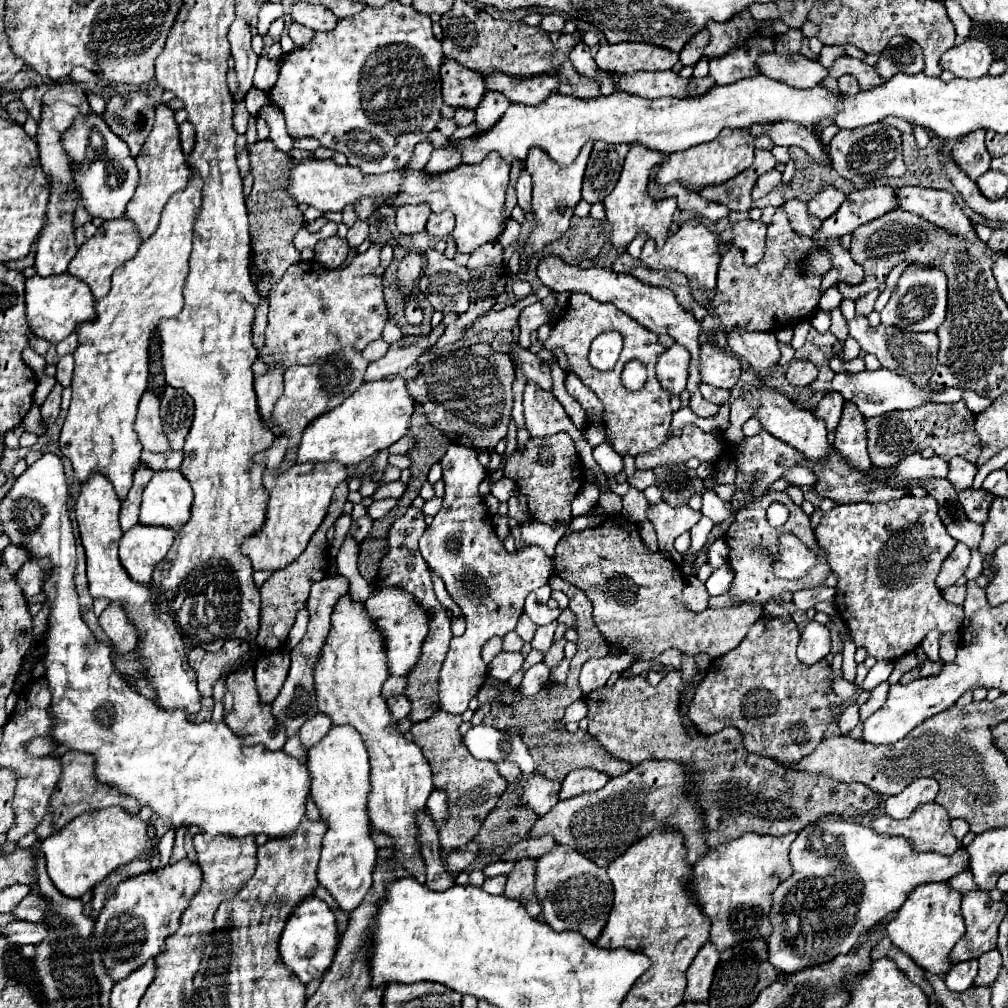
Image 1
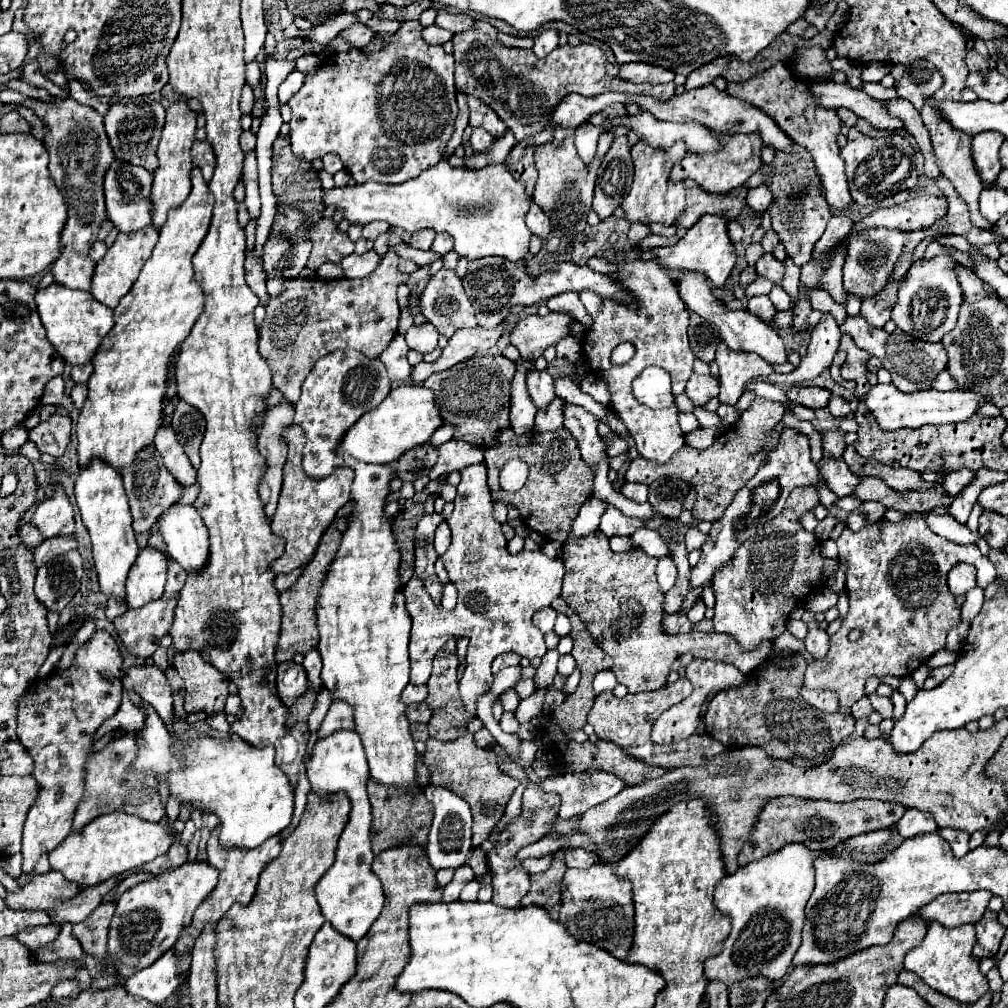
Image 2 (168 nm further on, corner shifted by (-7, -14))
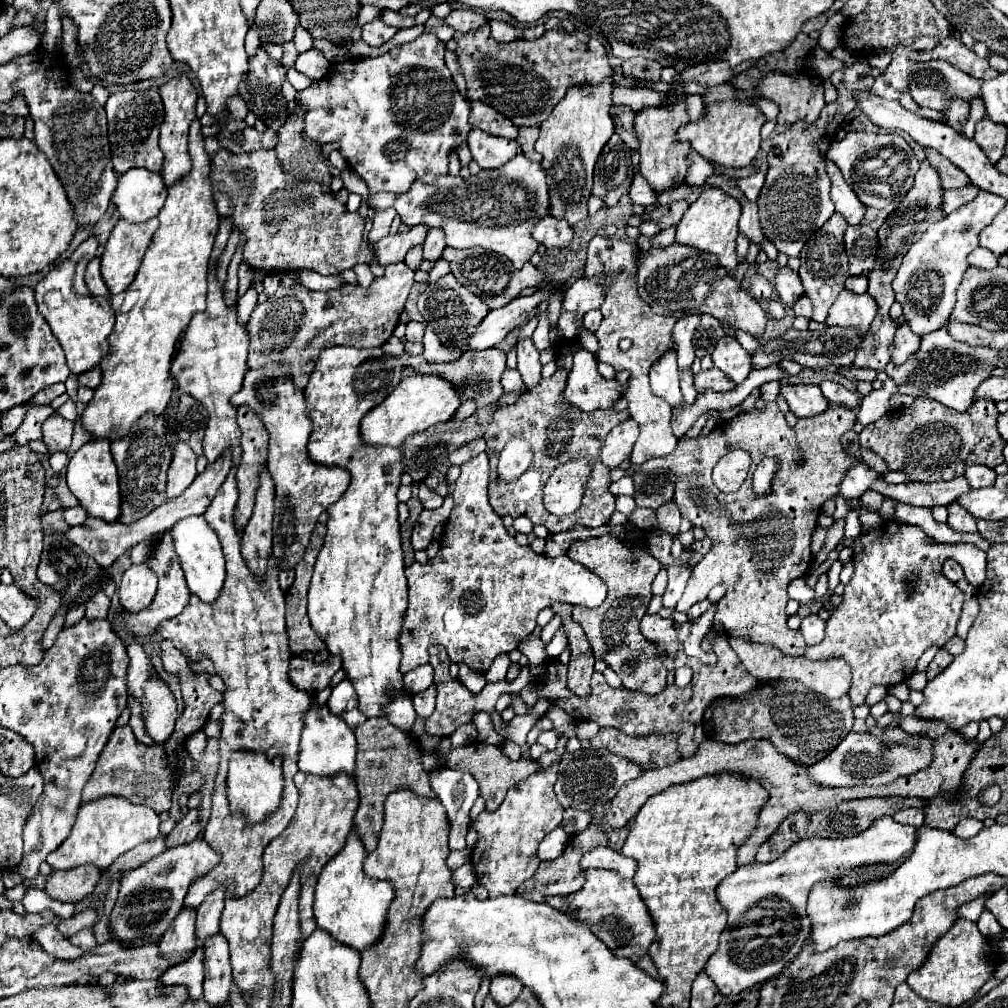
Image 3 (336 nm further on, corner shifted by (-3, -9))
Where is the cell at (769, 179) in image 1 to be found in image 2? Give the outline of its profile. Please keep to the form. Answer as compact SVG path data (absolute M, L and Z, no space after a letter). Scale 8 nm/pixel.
M761 184L761 186L751 188L751 190L747 192L747 206L753 208L753 210L757 210L757 212L765 212L765 208L767 208L769 202L771 202L771 198L773 198L771 190L769 190L765 184Z

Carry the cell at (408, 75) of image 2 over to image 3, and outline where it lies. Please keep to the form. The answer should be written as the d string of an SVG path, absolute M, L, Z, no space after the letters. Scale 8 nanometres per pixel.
M421 35L411 43L393 47L381 57L363 57L335 63L327 77L313 81L311 87L297 91L295 95L297 105L305 109L303 139L315 141L317 145L337 143L339 153L367 183L371 193L405 193L415 179L429 183L433 177L447 173L447 153L457 149L471 129L467 121L471 107L469 101L459 95L443 55L443 41L439 41L435 35Z

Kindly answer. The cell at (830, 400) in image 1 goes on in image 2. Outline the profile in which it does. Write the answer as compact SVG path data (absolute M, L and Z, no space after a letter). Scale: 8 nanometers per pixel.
M831 396L827 408L831 410L831 414L833 414L835 418L845 418L845 416L849 416L849 414L853 412L851 402L845 400L845 398L839 398L839 396Z

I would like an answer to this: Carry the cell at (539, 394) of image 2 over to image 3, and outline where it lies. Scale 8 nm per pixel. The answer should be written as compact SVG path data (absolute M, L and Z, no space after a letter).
M531 339L519 341L515 345L517 349L517 371L523 377L523 383L527 389L533 389L541 381L541 361L539 351L535 349Z

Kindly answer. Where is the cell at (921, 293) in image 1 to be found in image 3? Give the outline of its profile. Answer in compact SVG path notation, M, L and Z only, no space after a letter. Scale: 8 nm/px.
M979 191L979 195L971 203L959 207L955 213L949 213L947 217L943 217L943 221L933 223L925 231L925 235L911 245L893 281L893 289L895 289L895 301L903 305L903 315L907 317L907 325L915 335L923 337L947 325L951 309L955 305L955 291L961 283L963 273L969 267L965 257L979 245L977 237L981 229L993 221L993 217L1005 207L1005 203L1007 201L999 195Z

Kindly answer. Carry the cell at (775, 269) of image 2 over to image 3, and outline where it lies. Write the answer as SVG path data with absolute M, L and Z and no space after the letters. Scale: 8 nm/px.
M777 267L775 269L775 291L779 293L779 299L787 305L791 305L797 297L803 295L801 279L795 271L789 267Z

